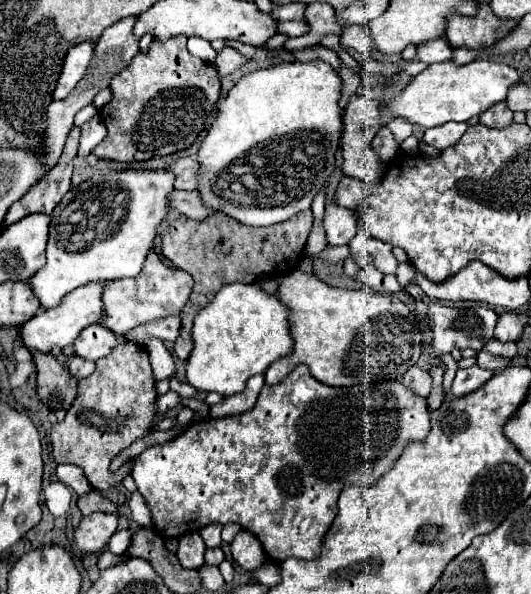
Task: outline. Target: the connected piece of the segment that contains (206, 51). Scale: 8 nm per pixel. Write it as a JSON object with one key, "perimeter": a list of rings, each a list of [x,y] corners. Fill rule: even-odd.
{"perimeter":[[[189,37],[187,41],[187,47],[191,53],[195,53],[197,57],[209,61],[209,63],[215,63],[215,57],[217,57],[217,51],[209,45],[209,41],[201,39],[201,37]]]}

